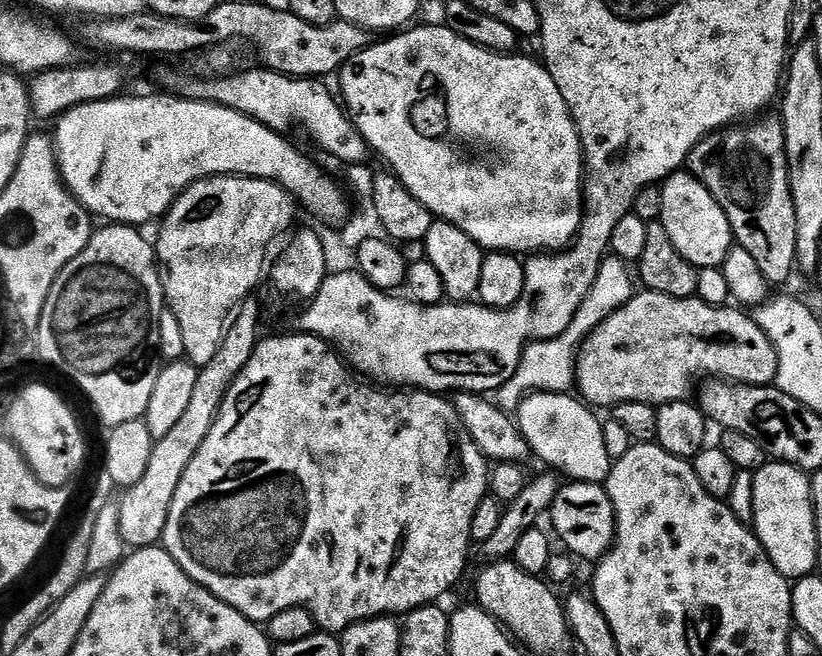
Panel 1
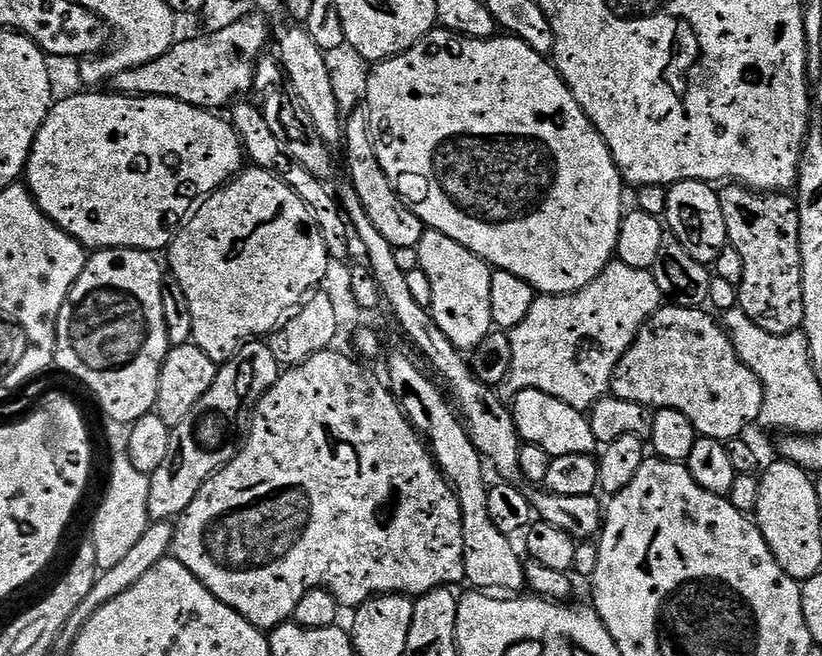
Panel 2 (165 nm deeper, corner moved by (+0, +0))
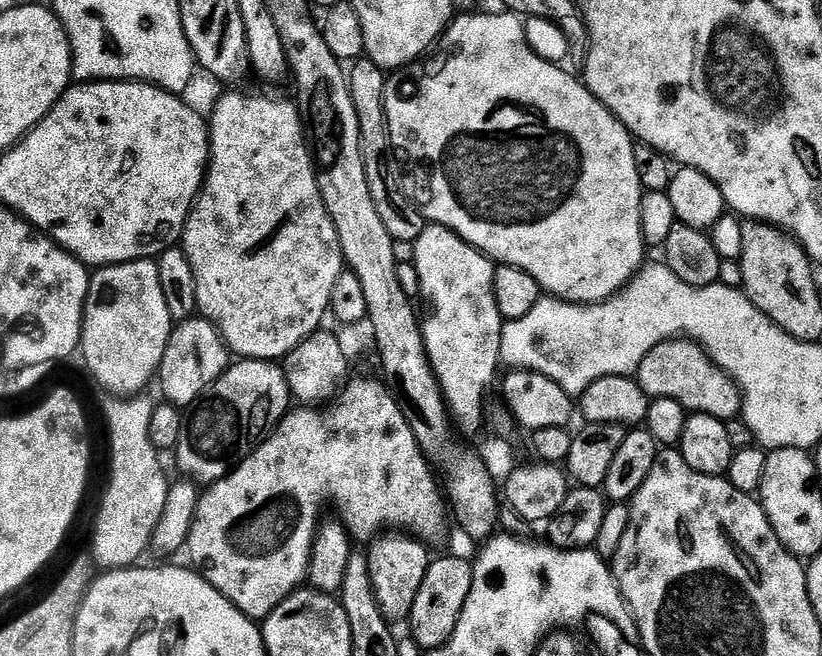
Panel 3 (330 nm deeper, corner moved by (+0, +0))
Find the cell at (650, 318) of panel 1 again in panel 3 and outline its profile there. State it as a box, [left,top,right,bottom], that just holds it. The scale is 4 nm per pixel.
[634,338,742,422]

